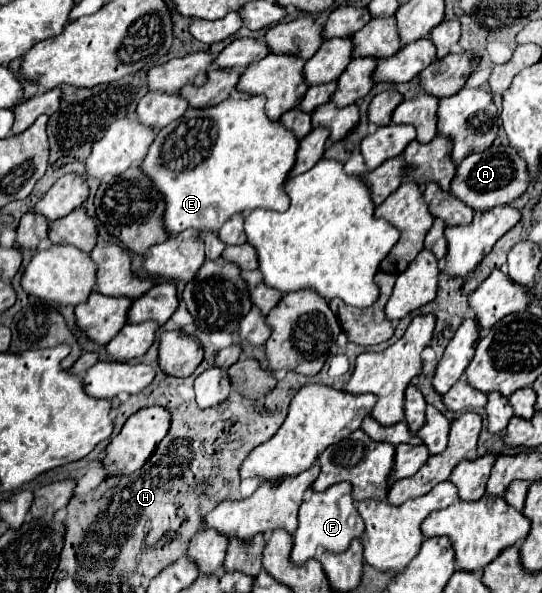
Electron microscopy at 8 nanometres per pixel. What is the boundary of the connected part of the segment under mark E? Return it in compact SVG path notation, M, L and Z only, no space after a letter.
M252 95L206 109L188 107L178 121L158 131L140 167L164 193L164 225L170 235L188 227L218 231L238 211L288 209L284 183L300 141L280 121L268 119L264 101L264 95Z

